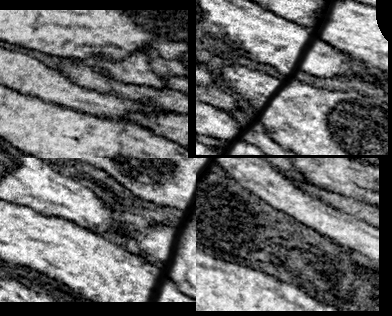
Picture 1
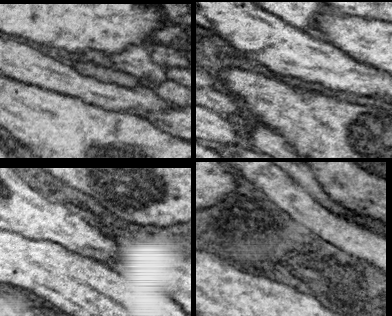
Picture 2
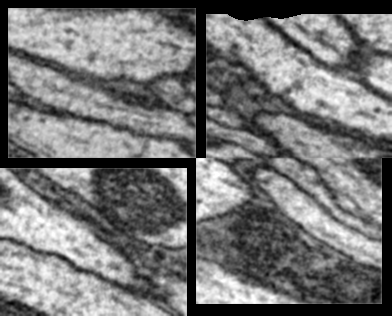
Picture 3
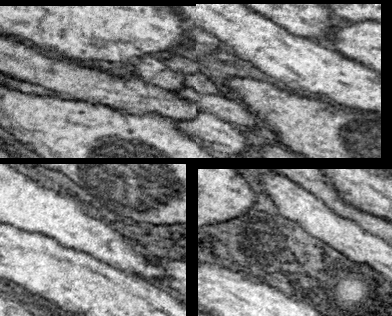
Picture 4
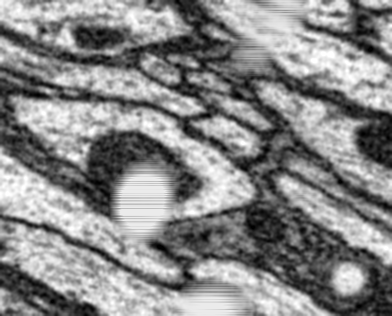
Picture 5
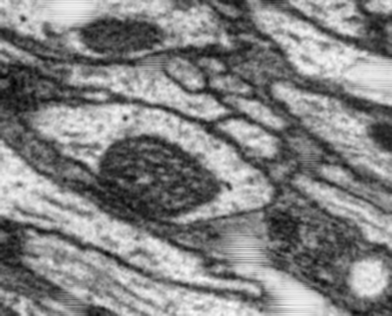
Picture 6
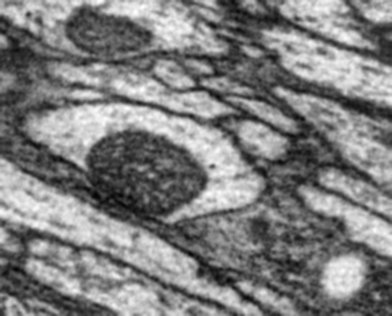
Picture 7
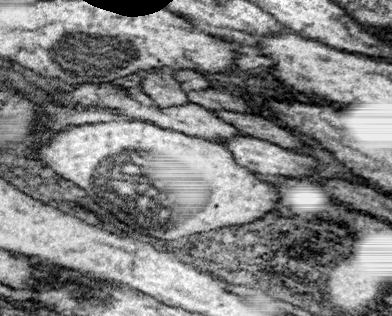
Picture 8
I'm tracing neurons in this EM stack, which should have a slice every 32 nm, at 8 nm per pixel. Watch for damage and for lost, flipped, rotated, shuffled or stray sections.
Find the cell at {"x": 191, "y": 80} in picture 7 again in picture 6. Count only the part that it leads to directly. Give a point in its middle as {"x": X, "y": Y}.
{"x": 194, "y": 79}

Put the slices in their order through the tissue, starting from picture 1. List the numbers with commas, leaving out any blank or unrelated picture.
1, 2, 3, 4, 5, 6, 7, 8

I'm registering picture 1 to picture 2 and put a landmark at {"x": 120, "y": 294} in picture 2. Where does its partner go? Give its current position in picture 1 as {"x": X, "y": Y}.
{"x": 140, "y": 277}

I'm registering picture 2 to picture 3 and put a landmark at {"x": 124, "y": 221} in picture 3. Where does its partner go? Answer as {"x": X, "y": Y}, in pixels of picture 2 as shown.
{"x": 115, "y": 204}

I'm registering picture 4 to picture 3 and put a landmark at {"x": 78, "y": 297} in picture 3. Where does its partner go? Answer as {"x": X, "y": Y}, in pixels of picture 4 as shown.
{"x": 67, "y": 274}

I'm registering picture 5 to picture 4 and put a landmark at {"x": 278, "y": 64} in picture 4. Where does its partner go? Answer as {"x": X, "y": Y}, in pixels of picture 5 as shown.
{"x": 291, "y": 59}

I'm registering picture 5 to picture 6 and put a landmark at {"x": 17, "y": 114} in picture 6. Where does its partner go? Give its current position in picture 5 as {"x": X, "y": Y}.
{"x": 8, "y": 114}

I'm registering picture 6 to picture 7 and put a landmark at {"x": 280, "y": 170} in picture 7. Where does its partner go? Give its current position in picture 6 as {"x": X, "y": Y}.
{"x": 291, "y": 172}

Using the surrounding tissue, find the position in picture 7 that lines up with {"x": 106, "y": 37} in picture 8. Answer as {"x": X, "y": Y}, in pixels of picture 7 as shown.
{"x": 124, "y": 18}

